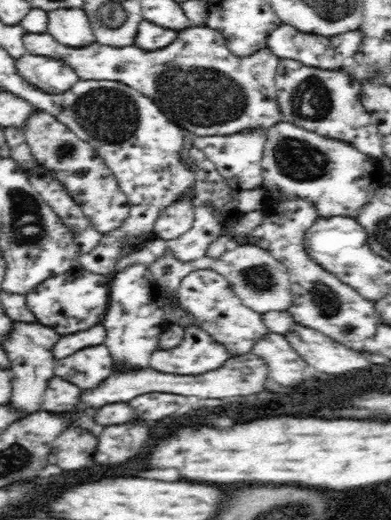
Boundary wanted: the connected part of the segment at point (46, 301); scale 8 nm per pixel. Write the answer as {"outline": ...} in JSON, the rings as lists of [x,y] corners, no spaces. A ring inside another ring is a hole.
{"outline":[[[75,266],[62,274],[50,276],[50,278],[43,280],[42,284],[38,284],[34,290],[25,294],[26,306],[28,310],[36,315],[38,322],[53,328],[58,334],[61,334],[61,336],[88,330],[100,323],[103,316],[106,314],[106,308],[108,308],[109,304],[111,278],[111,275],[104,276],[94,274],[93,272],[87,271],[85,268]]]}

